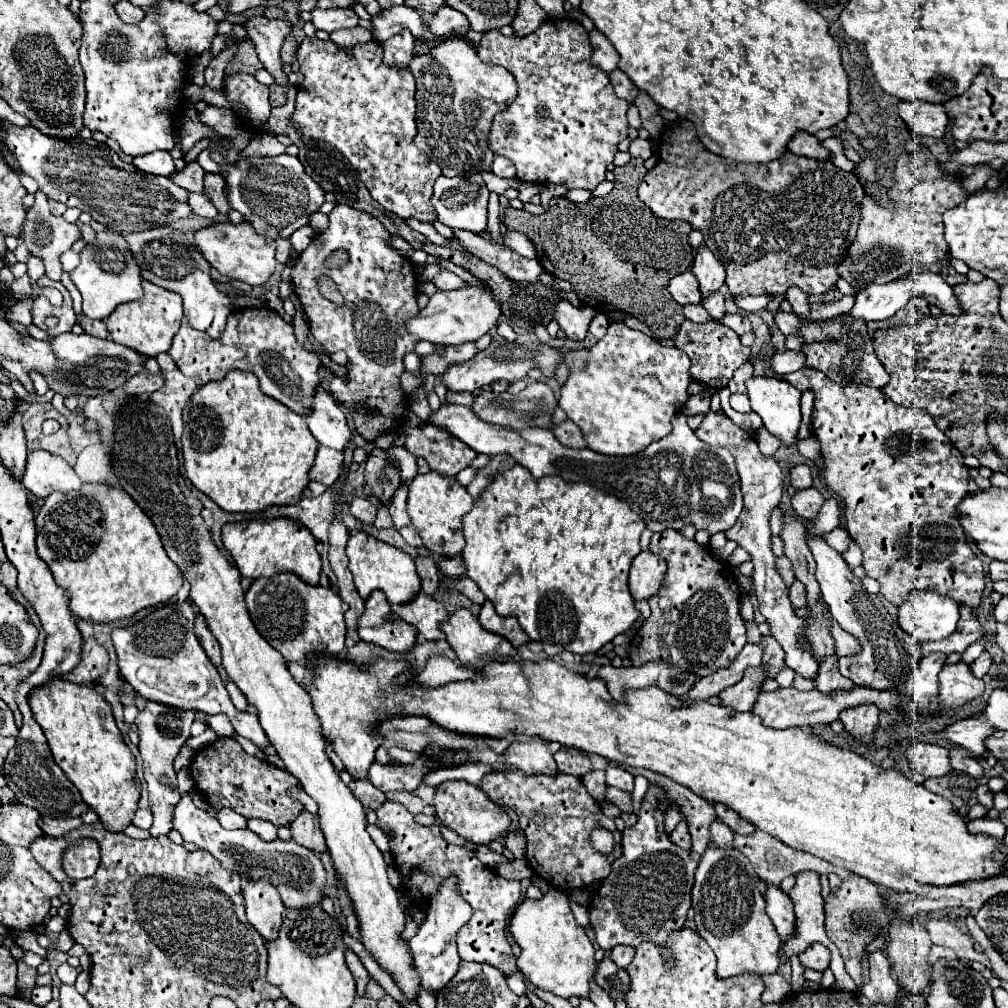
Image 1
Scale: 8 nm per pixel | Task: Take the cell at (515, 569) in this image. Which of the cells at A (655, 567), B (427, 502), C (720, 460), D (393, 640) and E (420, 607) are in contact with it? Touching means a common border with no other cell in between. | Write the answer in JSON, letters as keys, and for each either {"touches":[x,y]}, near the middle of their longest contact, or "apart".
{"A":{"touches":[628,576]},"B":{"touches":[462,526]},"C":{"touches":[587,484]},"D":"apart","E":"apart"}

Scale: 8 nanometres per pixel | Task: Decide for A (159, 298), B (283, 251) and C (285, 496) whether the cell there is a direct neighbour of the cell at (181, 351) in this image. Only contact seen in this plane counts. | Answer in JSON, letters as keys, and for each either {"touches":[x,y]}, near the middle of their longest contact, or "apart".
{"A":{"touches":[176,334]},"B":"apart","C":{"touches":[259,388]}}

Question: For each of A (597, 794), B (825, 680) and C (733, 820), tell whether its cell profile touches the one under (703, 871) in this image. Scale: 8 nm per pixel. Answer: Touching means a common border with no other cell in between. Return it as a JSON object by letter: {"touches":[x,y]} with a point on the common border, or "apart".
{"A":"apart","B":"apart","C":{"touches":[726,825]}}

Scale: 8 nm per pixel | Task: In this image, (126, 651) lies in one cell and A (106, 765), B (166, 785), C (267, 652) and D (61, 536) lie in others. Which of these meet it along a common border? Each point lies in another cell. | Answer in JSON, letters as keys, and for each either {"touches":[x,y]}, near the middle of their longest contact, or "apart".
{"A":"apart","B":{"touches":[171,706]},"C":{"touches":[264,731]},"D":{"touches":[165,602]}}

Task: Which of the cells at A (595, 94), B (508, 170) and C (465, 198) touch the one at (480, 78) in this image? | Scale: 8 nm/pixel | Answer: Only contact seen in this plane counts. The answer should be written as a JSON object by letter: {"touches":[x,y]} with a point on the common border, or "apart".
{"A":{"touches":[508,104]},"B":{"touches":[491,163]},"C":{"touches":[460,174]}}

